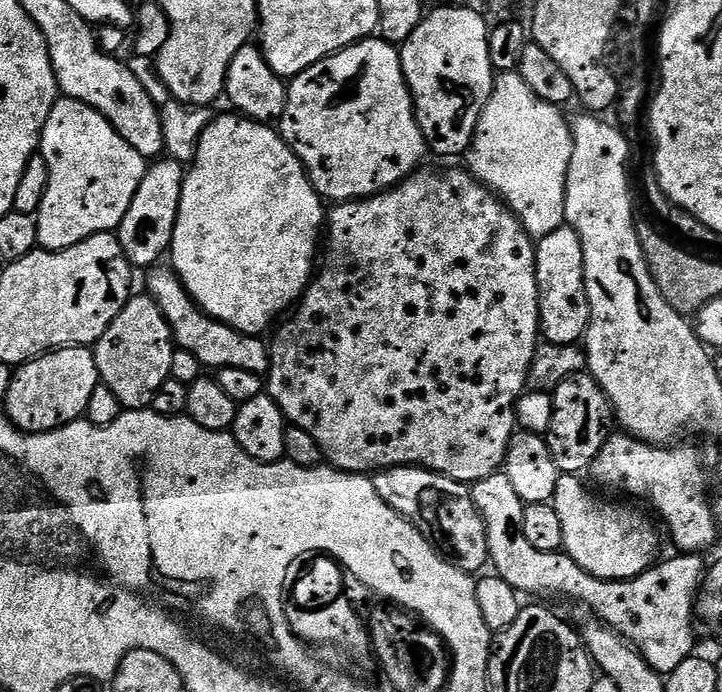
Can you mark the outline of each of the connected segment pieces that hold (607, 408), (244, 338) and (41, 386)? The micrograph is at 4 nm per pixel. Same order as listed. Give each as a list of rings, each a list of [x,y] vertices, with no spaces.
[[[585,370],[567,376],[556,387],[552,392],[552,405],[554,418],[550,418],[550,430],[546,439],[550,446],[550,454],[554,458],[554,466],[558,466],[561,474],[587,473],[613,431],[612,403],[609,402],[600,383],[591,372]]]
[[[153,267],[147,276],[147,295],[151,296],[161,308],[161,312],[172,331],[175,347],[179,351],[194,354],[194,358],[198,358],[198,362],[205,369],[233,368],[234,370],[250,370],[261,374],[267,373],[270,348],[265,341],[263,344],[263,339],[260,336],[248,336],[246,333],[234,330],[222,322],[218,322],[213,316],[204,313],[194,303],[191,294],[184,289],[184,283],[180,281],[180,277],[171,267]]]
[[[91,347],[58,348],[54,352],[46,352],[43,356],[28,361],[27,364],[19,365],[13,371],[10,390],[2,402],[2,408],[8,421],[20,431],[49,432],[81,419],[86,410],[86,402],[90,402],[90,394],[94,394],[94,386],[99,384],[101,384],[100,374]]]

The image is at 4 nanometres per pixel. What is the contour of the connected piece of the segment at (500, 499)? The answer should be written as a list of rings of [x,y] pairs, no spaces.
[[[501,470],[482,478],[477,484],[471,485],[472,501],[484,519],[486,526],[486,542],[488,543],[488,558],[495,575],[502,577],[510,586],[514,586],[521,594],[529,592],[532,598],[544,598],[551,592],[557,592],[560,596],[569,596],[580,604],[585,604],[592,611],[595,619],[613,628],[619,636],[627,638],[631,644],[643,654],[646,662],[655,672],[667,674],[678,670],[682,662],[697,651],[696,628],[692,625],[692,603],[697,603],[698,593],[702,588],[702,581],[706,575],[705,557],[700,554],[676,554],[673,560],[661,559],[645,570],[641,576],[635,576],[629,580],[600,580],[592,576],[586,570],[582,570],[570,559],[567,552],[543,552],[534,550],[530,542],[522,534],[522,514],[524,513],[525,502],[518,498],[514,491],[514,485],[510,478]]]

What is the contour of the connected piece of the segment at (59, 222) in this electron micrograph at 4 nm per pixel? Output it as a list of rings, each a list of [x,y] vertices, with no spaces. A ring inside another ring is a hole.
[[[67,98],[57,99],[54,110],[50,110],[38,152],[46,158],[46,166],[50,170],[50,182],[46,182],[42,206],[35,214],[36,242],[45,252],[78,246],[78,242],[94,234],[115,233],[122,218],[126,218],[126,210],[130,210],[130,202],[134,202],[134,194],[138,194],[138,186],[142,186],[142,178],[148,173],[149,161],[138,154],[138,150],[134,150],[122,134],[118,134],[104,115],[82,102]]]

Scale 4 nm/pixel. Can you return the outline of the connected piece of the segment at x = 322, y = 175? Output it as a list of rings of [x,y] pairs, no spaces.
[[[381,38],[360,40],[291,77],[287,89],[286,110],[278,121],[279,134],[304,164],[316,193],[325,201],[367,200],[395,188],[423,165],[420,163],[424,152],[429,151],[428,141],[416,121],[412,91],[404,77],[397,45]]]

